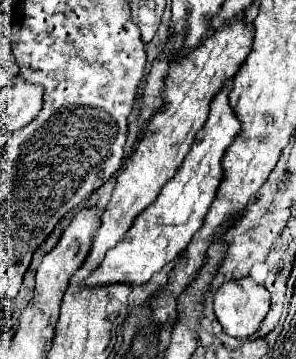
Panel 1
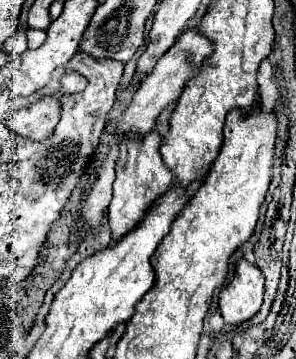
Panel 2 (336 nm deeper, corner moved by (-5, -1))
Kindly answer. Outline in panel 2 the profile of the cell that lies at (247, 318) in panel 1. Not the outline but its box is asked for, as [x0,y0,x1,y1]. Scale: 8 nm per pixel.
[218,258,264,324]

